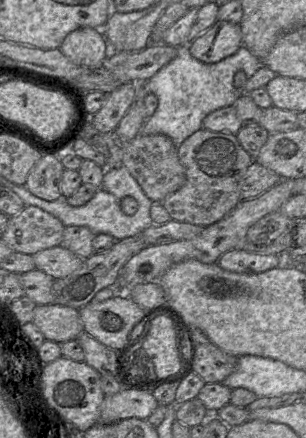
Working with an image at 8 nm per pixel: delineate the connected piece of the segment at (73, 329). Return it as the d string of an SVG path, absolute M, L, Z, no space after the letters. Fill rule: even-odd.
M59 304L37 305L32 323L45 340L57 344L76 340L84 332L79 310Z

